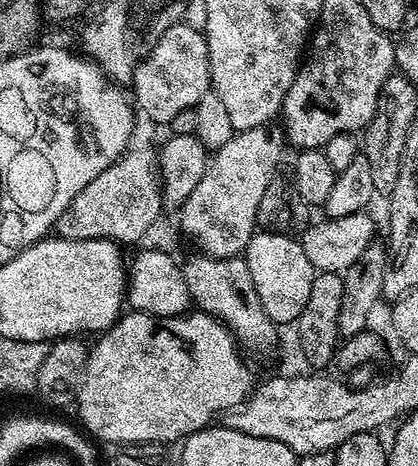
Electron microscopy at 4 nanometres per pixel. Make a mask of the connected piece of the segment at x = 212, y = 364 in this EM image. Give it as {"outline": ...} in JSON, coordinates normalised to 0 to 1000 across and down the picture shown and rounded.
{"outline":[[[474,665],[450,667],[435,678],[359,678],[354,670],[306,667],[301,674],[287,676],[263,704],[254,706],[234,723],[237,730],[225,740],[215,740],[208,758],[208,781],[199,788],[199,815],[189,824],[189,845],[184,852],[184,878],[189,876],[189,893],[199,899],[196,916],[230,946],[258,944],[266,953],[287,953],[301,957],[309,953],[335,951],[344,940],[361,940],[368,927],[380,927],[390,918],[390,899],[409,893],[409,936],[421,948],[435,946],[440,938],[452,938],[464,927],[498,916],[507,908],[505,901],[514,891],[541,888],[579,869],[581,861],[600,848],[605,839],[605,822],[600,824],[600,790],[579,773],[577,749],[562,736],[562,723],[555,721],[550,708],[533,697],[517,678],[500,678],[493,670]]]}

